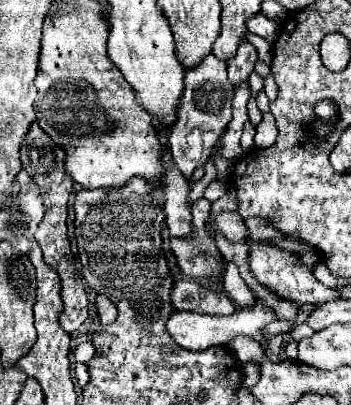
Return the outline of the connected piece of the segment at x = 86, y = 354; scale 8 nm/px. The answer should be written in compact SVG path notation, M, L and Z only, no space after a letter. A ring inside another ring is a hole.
M82 343L82 345L78 345L76 347L76 351L74 351L74 359L78 361L78 363L88 363L92 357L94 357L94 345L92 343Z

